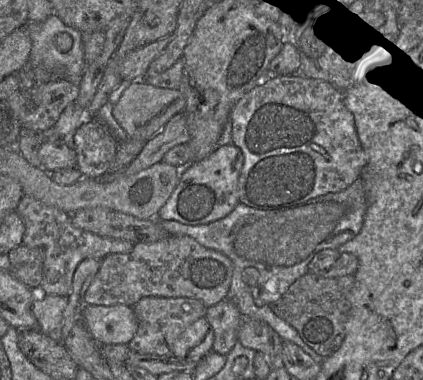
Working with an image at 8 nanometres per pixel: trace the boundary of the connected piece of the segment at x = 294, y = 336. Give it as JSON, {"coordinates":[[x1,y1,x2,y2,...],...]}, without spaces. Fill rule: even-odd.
{"coordinates":[[361,176,348,188,336,193,329,193,308,200,294,208,279,210,258,210,239,203,226,217,203,225,187,225,173,220,160,220,169,235,189,236,200,245,226,255,233,263,234,273,226,300,234,303,242,316,251,317,267,323,283,341,290,341,299,346,316,363,322,364,325,357,317,354,300,337,298,332,286,321,278,317,272,305,300,277,308,274,308,265,314,256,325,249,337,249,353,239,361,230,366,213,366,196]]}

